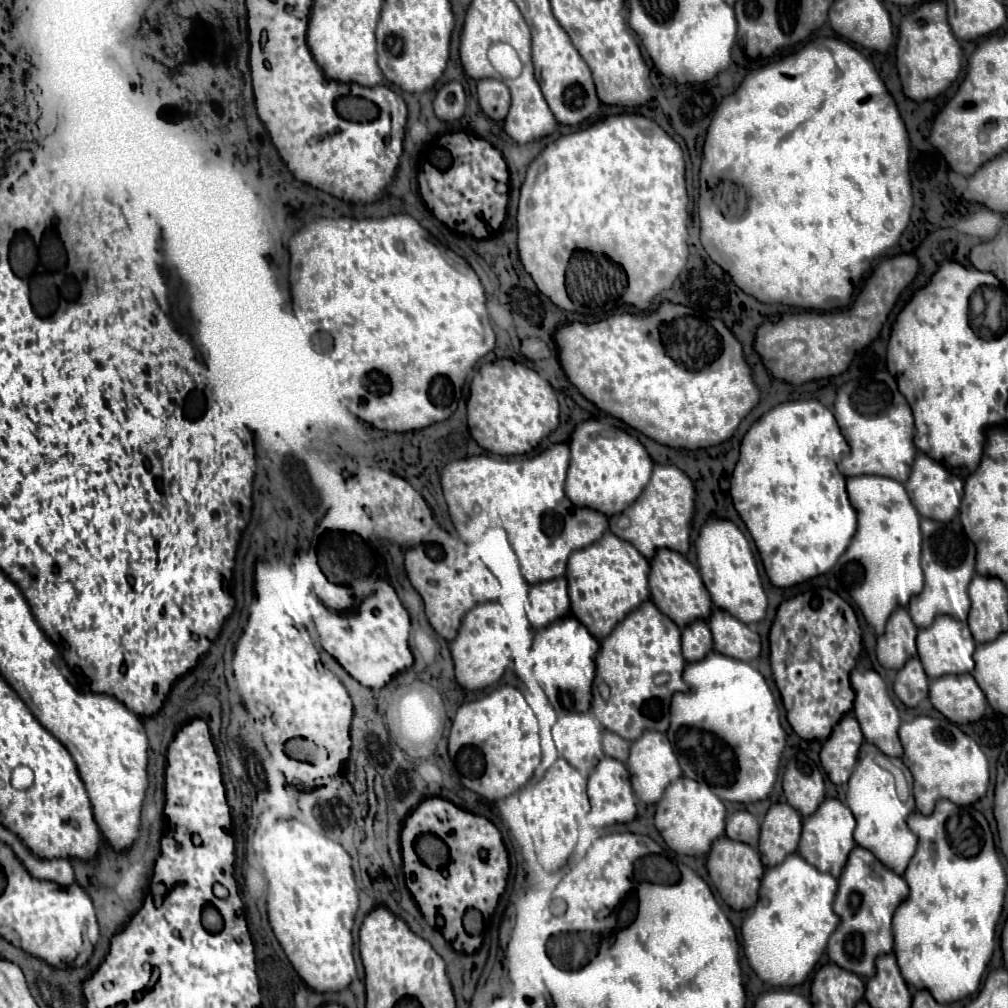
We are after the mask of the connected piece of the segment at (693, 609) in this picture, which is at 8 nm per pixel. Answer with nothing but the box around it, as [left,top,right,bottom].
[649,548,713,628]

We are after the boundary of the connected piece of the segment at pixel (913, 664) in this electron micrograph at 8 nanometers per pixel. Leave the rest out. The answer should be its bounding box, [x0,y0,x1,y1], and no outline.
[893,656,929,708]

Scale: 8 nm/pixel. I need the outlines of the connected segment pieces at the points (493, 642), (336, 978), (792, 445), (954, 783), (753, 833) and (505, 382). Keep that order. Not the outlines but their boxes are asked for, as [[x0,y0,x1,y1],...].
[[451,602,511,690],[255,820,359,992],[729,400,857,588],[899,716,989,816],[725,810,759,848],[467,358,559,456]]

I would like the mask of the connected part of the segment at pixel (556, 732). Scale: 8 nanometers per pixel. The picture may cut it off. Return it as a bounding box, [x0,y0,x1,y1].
[553,704,603,774]

